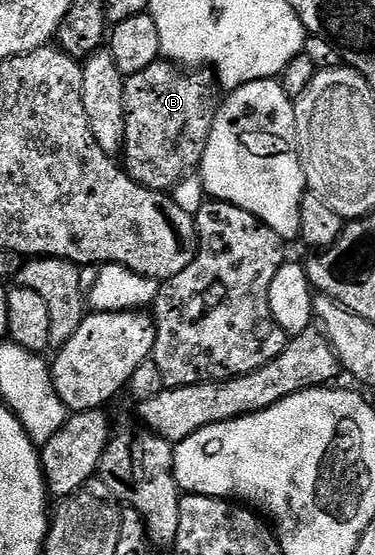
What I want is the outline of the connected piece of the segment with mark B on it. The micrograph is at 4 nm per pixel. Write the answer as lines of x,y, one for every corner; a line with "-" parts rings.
170,61
126,76
121,158
133,182
167,193
198,172
220,105
215,91
216,80
206,70
184,69

